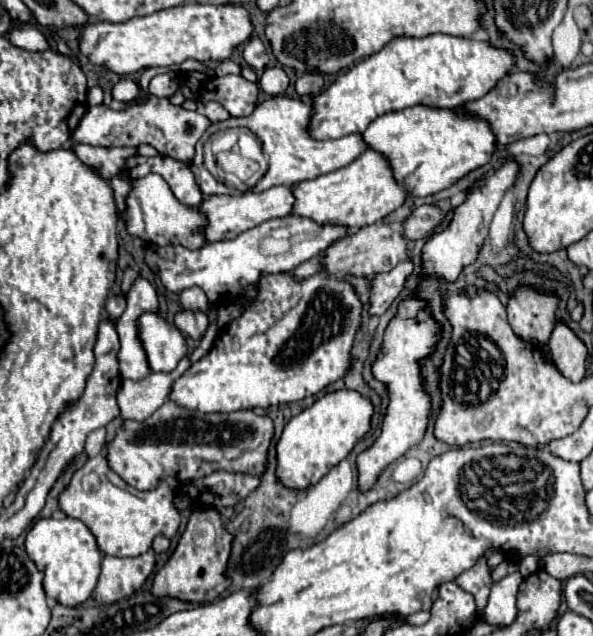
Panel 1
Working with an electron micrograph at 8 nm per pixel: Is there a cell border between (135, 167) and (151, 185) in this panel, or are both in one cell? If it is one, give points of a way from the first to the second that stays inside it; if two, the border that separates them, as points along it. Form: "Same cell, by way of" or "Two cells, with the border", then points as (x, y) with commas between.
Two cells, with the border (133, 179), (145, 178), (148, 174), (159, 174), (168, 183), (170, 190), (172, 190), (174, 196), (182, 204), (192, 206), (192, 208), (199, 208)

